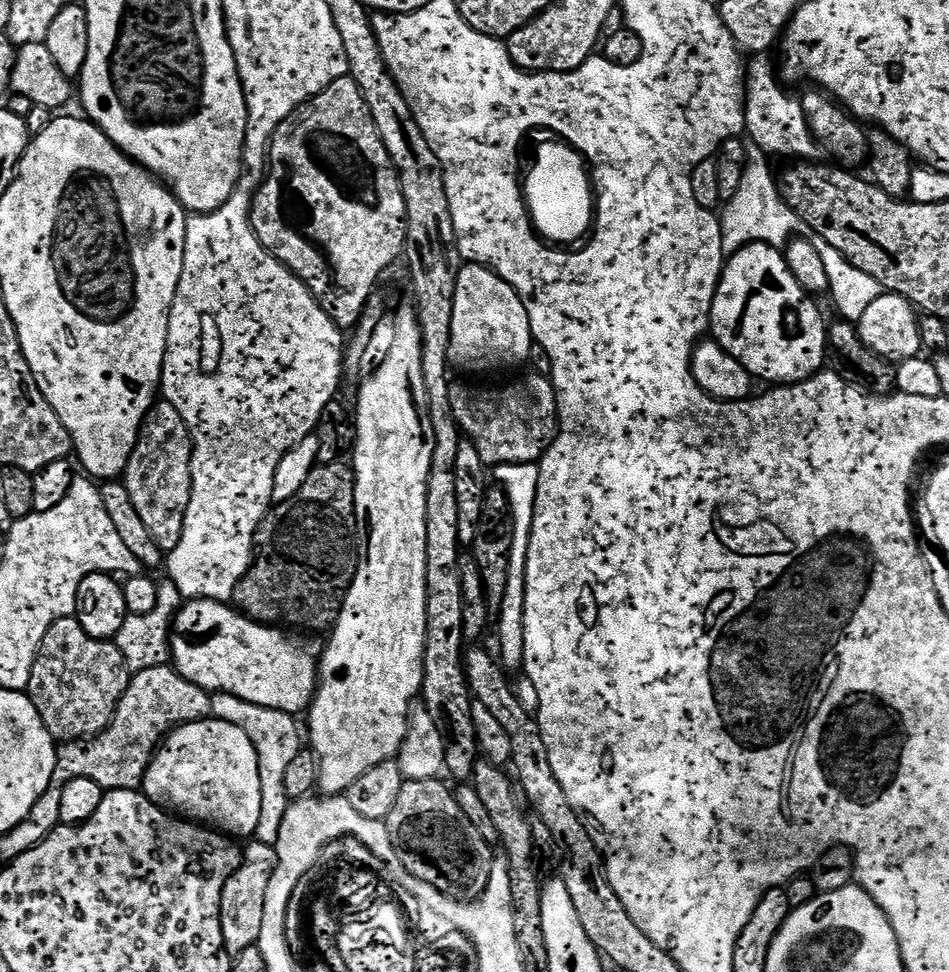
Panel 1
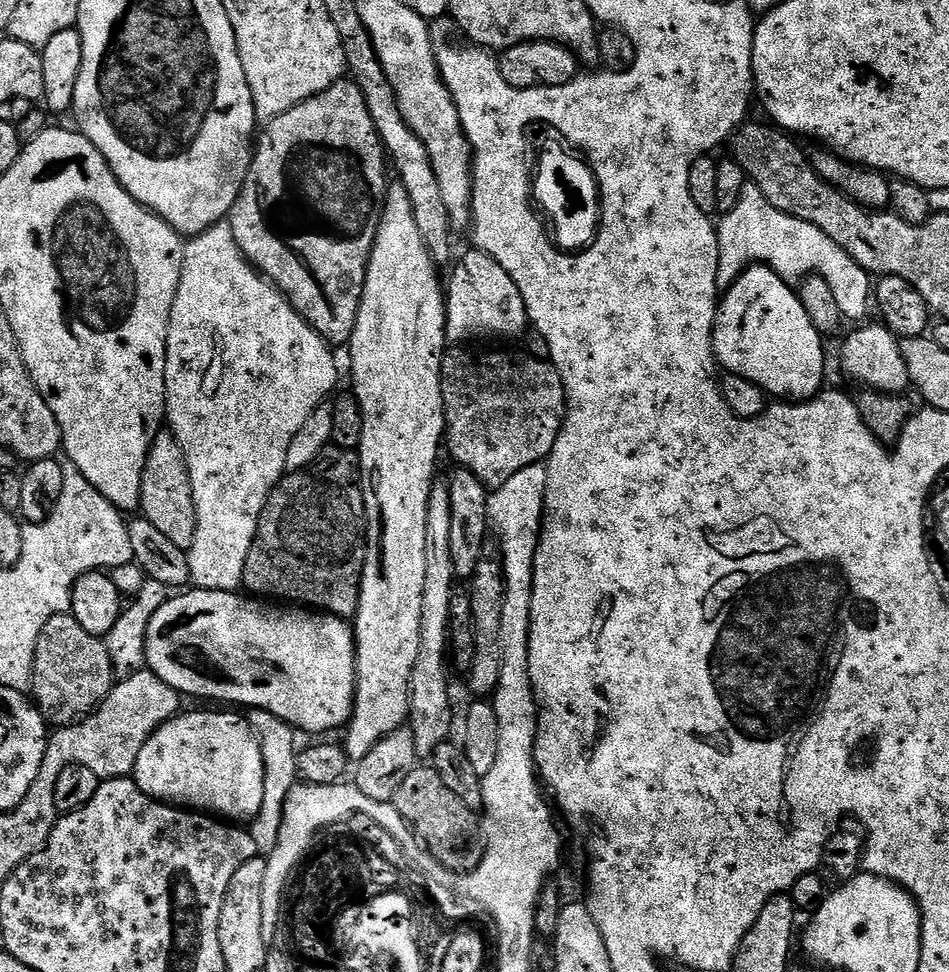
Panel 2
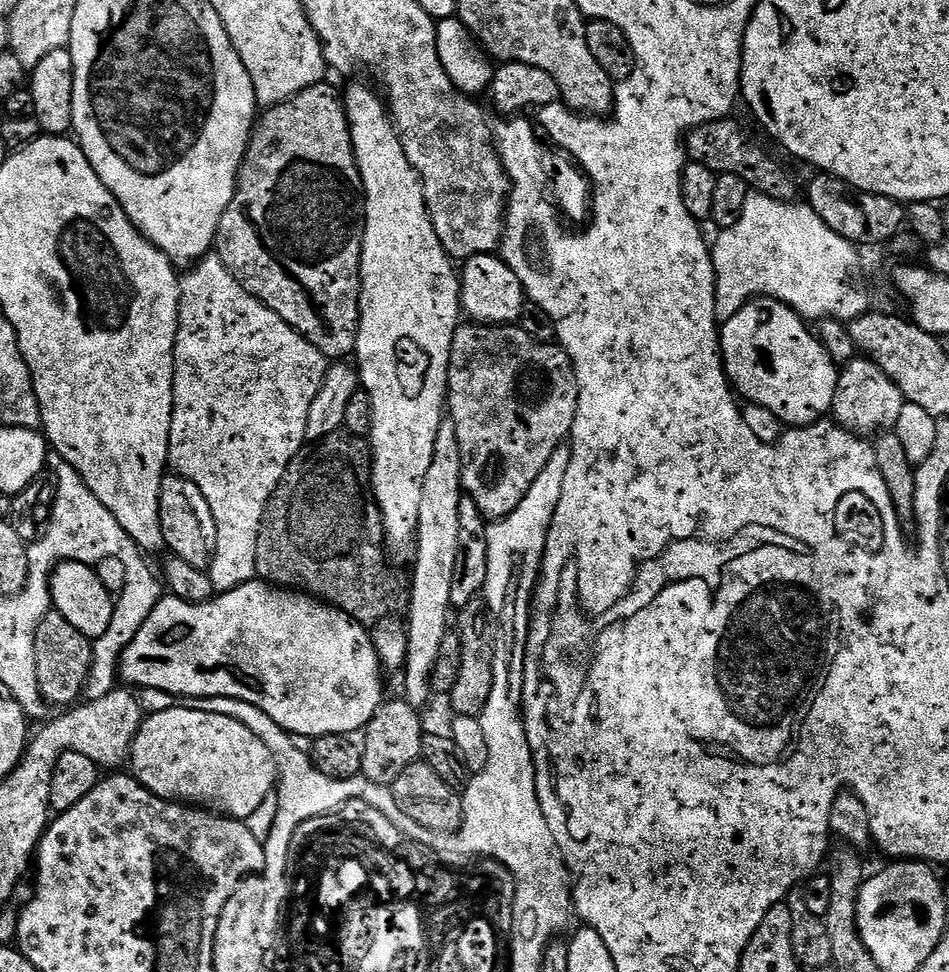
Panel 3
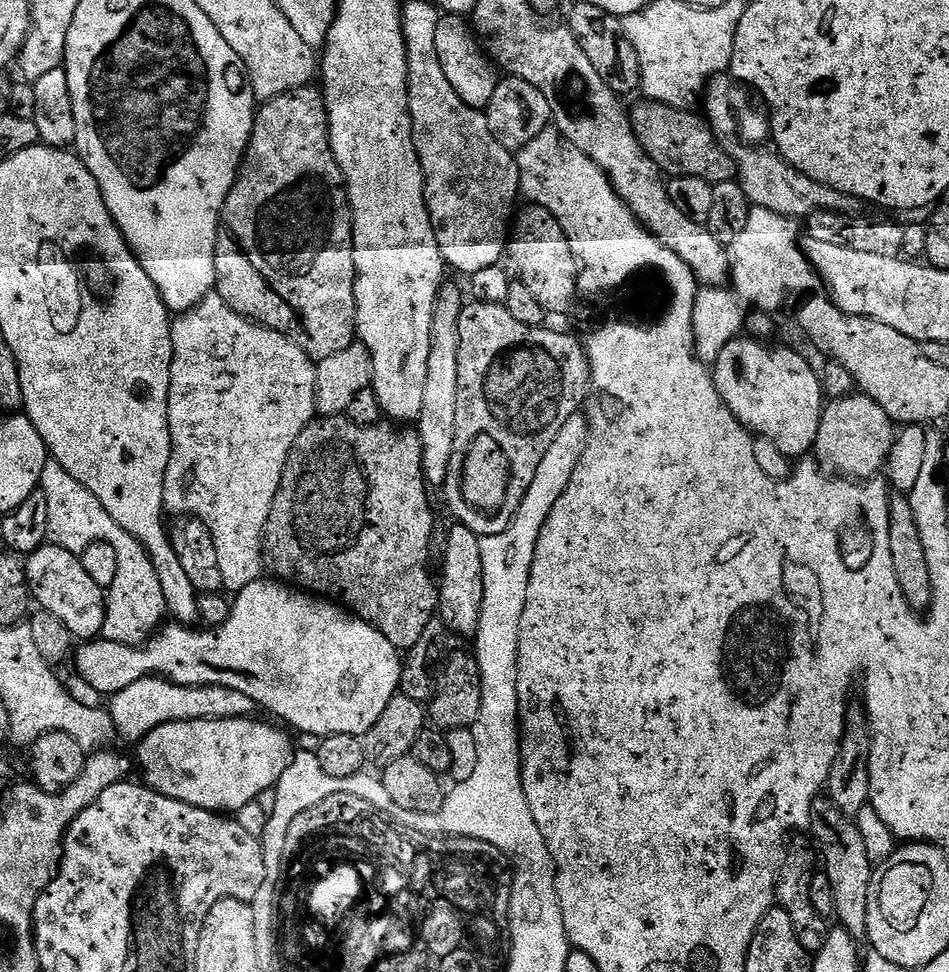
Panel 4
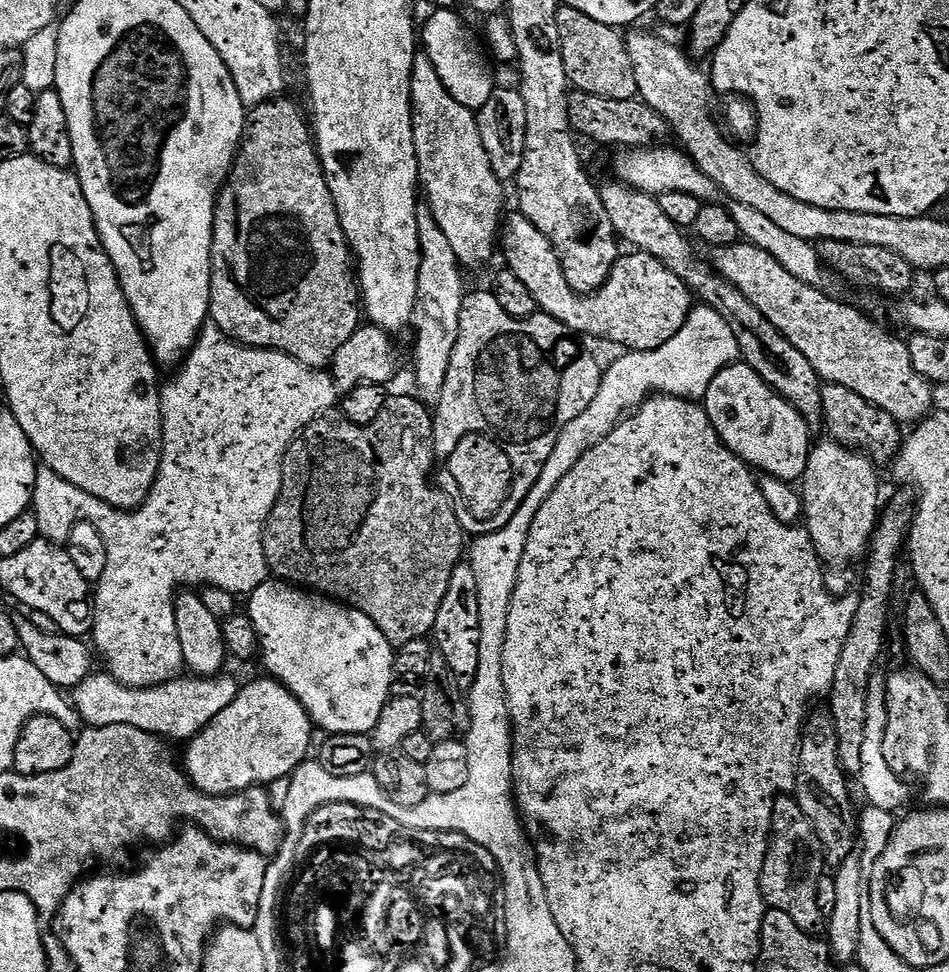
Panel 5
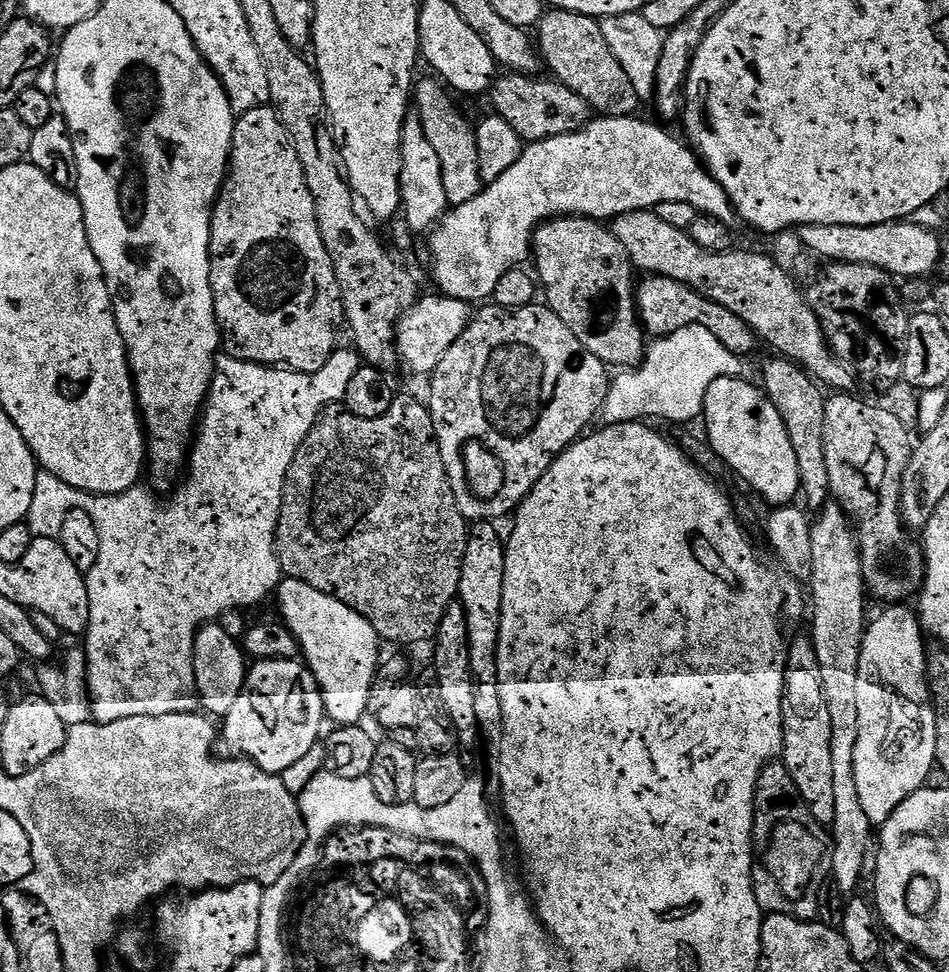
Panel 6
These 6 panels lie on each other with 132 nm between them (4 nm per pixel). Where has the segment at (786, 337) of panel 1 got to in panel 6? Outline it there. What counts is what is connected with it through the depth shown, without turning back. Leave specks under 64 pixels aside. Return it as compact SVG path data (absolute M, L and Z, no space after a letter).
M727 376L718 378L706 390L706 402L702 413L704 428L708 431L707 443L716 451L725 465L728 464L768 503L768 506L788 506L792 499L800 496L800 479L798 478L798 458L794 458L794 446L790 446L790 434L786 434L786 422L782 422L782 414L774 410L774 402L770 402L768 393L763 387L754 385L748 378Z

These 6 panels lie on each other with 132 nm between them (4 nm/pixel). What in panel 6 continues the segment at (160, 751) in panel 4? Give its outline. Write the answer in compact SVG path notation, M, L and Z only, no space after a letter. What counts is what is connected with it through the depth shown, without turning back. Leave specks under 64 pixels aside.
M299 659L257 660L249 667L248 680L244 683L238 702L234 702L234 710L222 717L222 748L233 757L253 760L262 770L282 774L318 743L325 731L324 724L324 693L307 663Z

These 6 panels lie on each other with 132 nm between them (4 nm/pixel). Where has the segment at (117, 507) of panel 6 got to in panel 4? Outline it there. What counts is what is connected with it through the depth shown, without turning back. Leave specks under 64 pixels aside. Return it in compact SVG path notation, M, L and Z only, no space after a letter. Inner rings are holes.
M209 294L188 312L181 312L172 322L172 369L170 370L170 394L168 395L168 425L172 435L170 466L164 479L164 510L176 518L192 517L200 520L210 530L214 546L218 546L218 562L222 566L224 586L228 590L239 590L250 586L250 582L261 579L264 567L264 528L282 482L286 458L302 430L312 423L317 415L315 402L316 367L312 359L290 338L274 330L255 324L245 316L239 316L218 294ZM49 459L42 470L39 491L46 494L46 502L49 503L47 541L77 554L84 552L86 546L94 546L94 542L105 541L118 556L114 586L106 589L103 639L137 646L143 644L167 617L162 586L159 585L158 574L154 571L148 552L107 514L98 498L75 480L57 460Z

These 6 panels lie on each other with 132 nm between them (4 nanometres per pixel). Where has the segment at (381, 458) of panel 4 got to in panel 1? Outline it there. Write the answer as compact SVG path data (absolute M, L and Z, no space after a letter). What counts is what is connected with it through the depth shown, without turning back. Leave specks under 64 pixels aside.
M337 462L335 464L320 464L310 474L310 478L306 478L306 483L302 485L302 490L298 490L298 494L294 494L294 498L290 498L286 502L276 504L265 516L264 521L258 526L256 531L256 547L252 557L252 564L248 568L248 572L238 582L234 604L239 611L248 616L252 620L257 620L259 624L267 624L269 626L287 626L292 630L300 630L296 628L324 628L331 629L340 617L340 611L344 605L346 594L350 590L350 586L356 577L356 569L358 567L358 548L356 552L356 536L358 532L358 521L356 518L356 473L352 471L347 463Z

